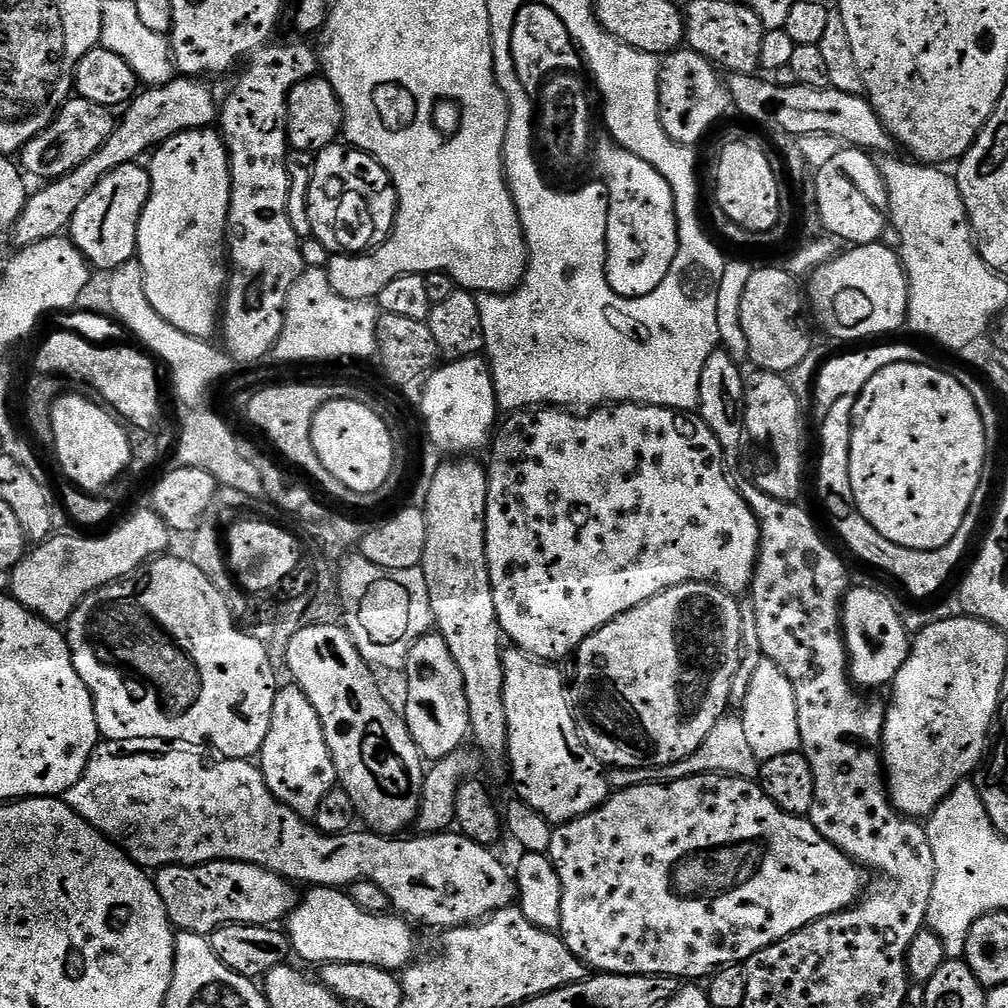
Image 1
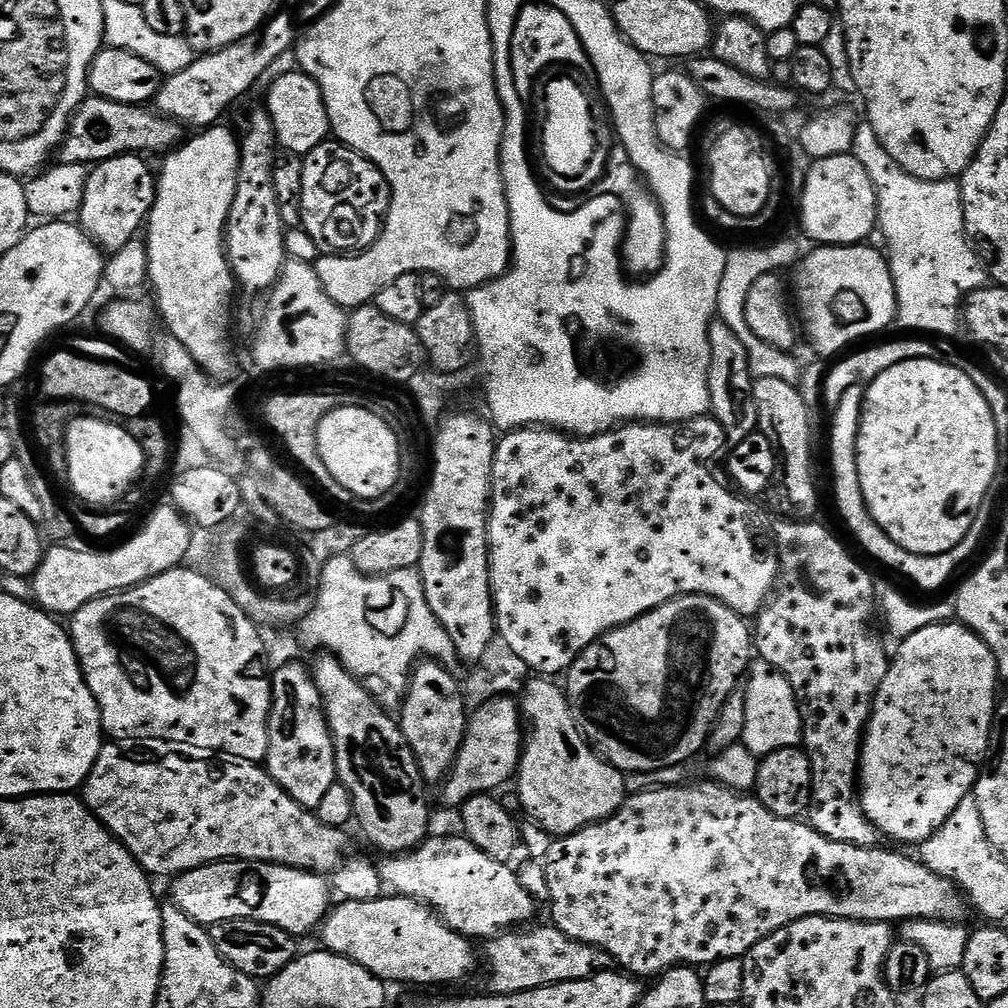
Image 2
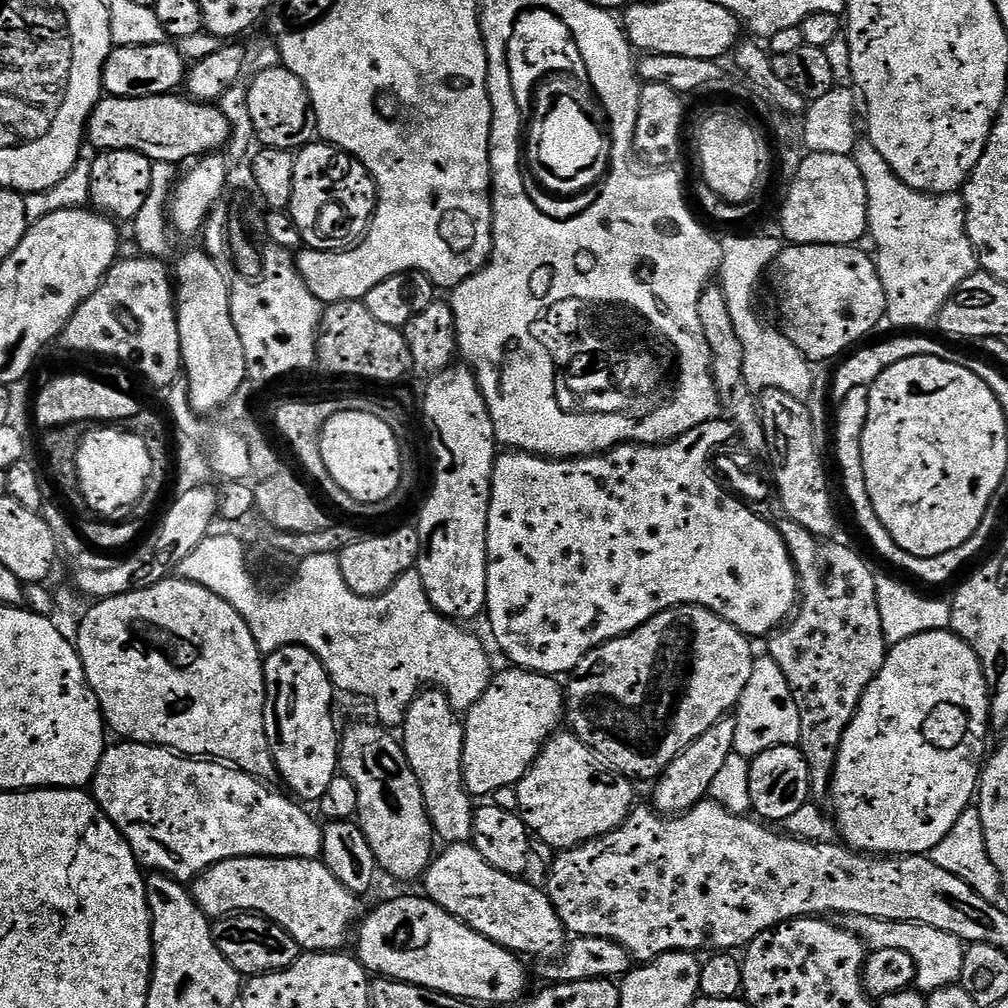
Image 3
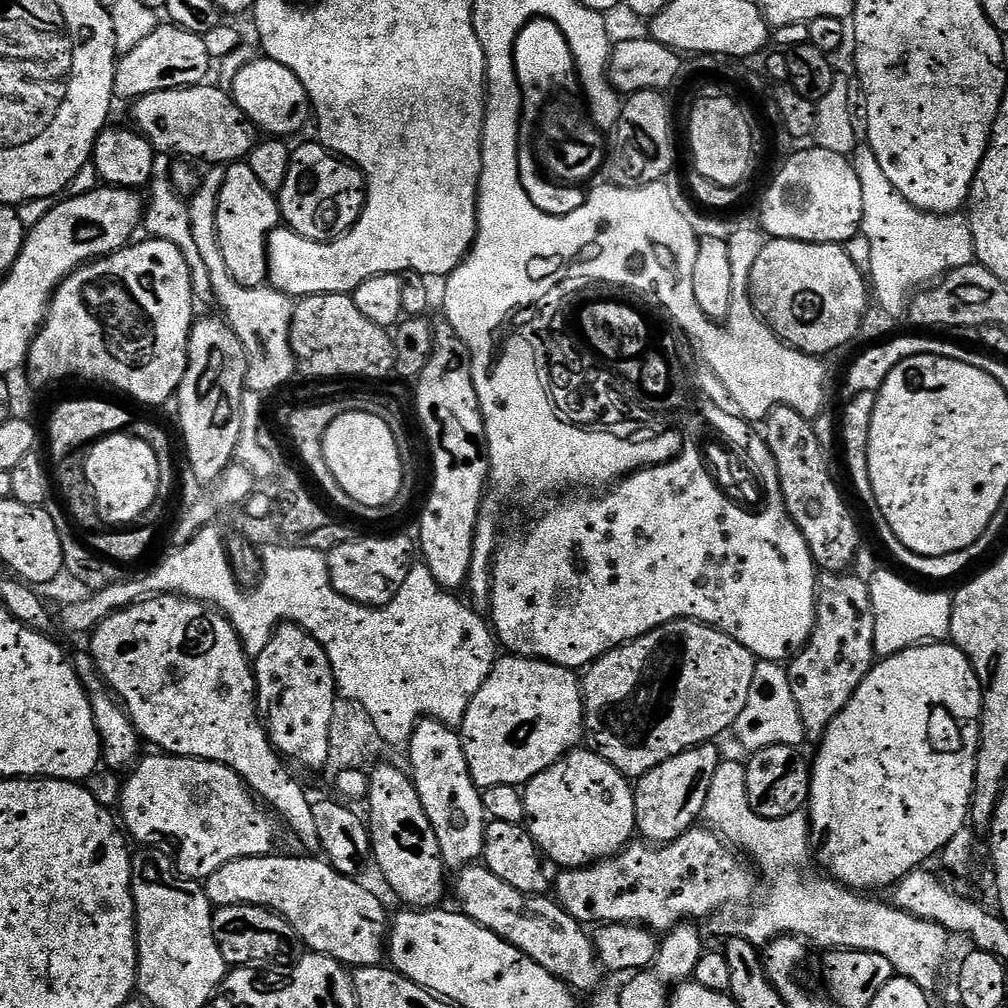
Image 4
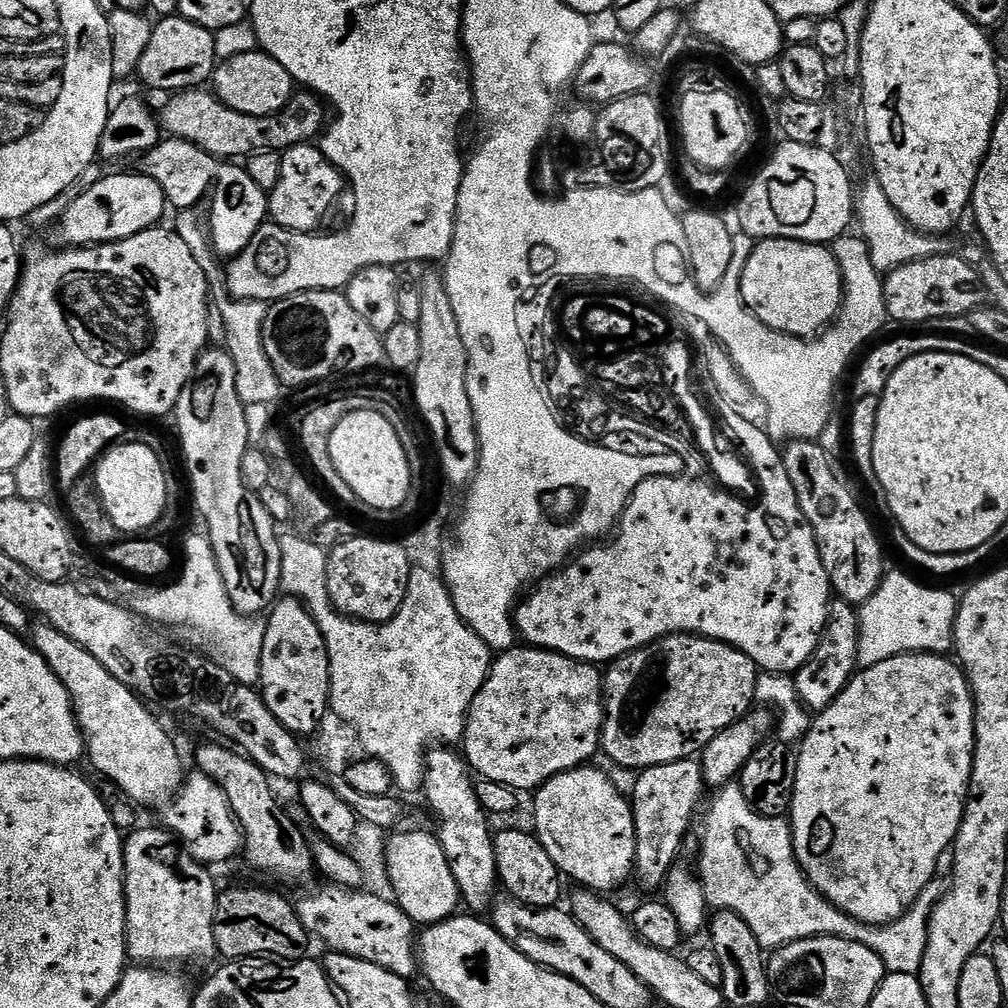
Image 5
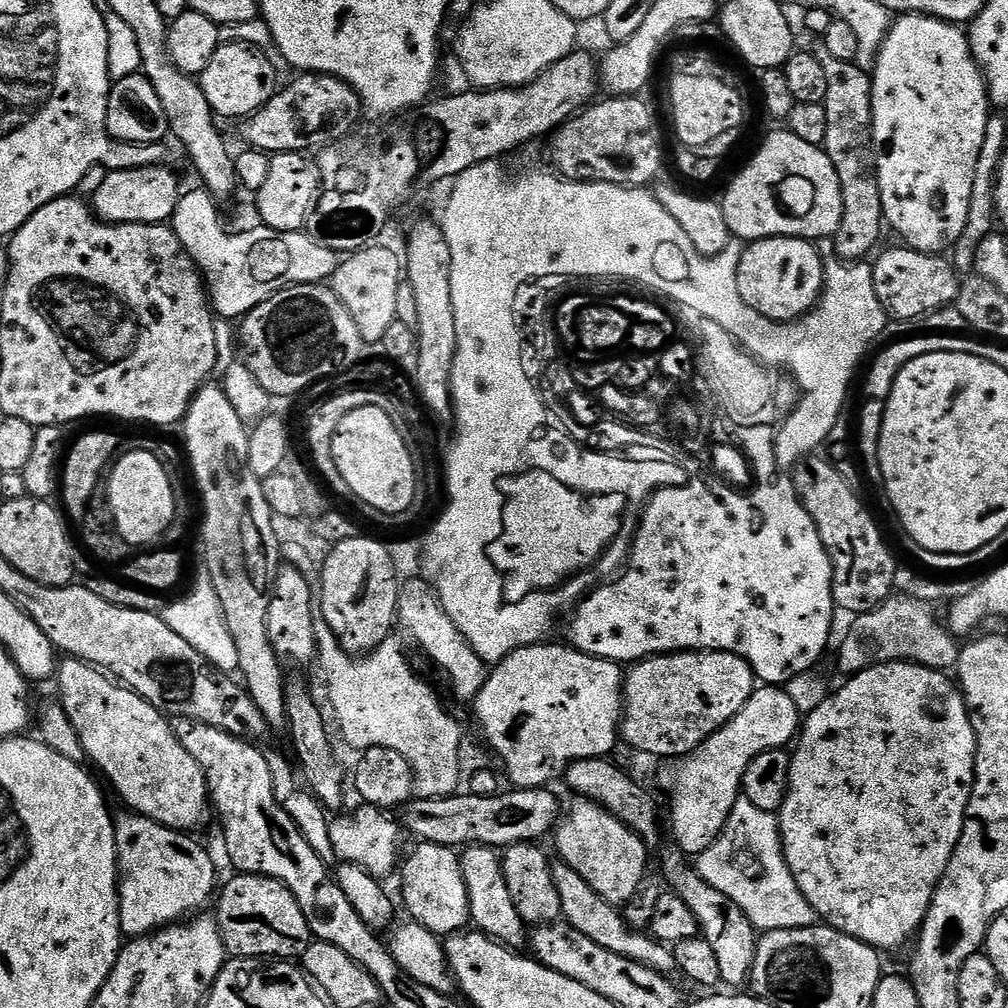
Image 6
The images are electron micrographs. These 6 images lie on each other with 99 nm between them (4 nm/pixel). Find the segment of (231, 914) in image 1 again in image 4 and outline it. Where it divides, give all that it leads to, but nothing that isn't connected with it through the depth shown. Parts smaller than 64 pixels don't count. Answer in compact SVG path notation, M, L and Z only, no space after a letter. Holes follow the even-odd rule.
M312 854L300 856L251 856L230 862L208 879L203 881L204 892L208 900L216 908L225 908L235 904L257 904L260 908L268 908L290 922L290 926L300 936L301 945L309 953L317 956L329 956L355 970L383 965L386 960L386 941L390 931L390 916L384 913L384 904L359 879L343 876L334 870L327 859L317 858Z

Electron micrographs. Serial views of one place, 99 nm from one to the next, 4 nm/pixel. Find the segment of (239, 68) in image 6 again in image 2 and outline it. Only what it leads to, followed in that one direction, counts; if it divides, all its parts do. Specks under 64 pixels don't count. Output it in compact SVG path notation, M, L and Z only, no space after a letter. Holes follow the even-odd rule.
M299 70L283 74L266 88L266 94L266 111L276 131L276 143L283 151L305 157L310 150L329 139L332 131L330 118L326 112L326 102L322 98L322 90L318 82L314 82L314 78Z

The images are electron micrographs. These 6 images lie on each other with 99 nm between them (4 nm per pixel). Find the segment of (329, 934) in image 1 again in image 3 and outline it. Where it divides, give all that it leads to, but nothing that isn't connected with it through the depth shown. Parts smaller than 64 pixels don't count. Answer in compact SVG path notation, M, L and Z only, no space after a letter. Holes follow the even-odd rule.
M423 895L420 896L400 896L397 900L388 900L385 904L378 905L368 917L365 915L359 921L358 931L354 936L354 952L360 963L381 977L417 984L459 1000L471 1000L476 1006L515 1005L516 1001L529 991L528 972L524 969L525 961L517 953L510 952L490 938L478 934L478 930L454 918L449 912L442 910L442 906Z

